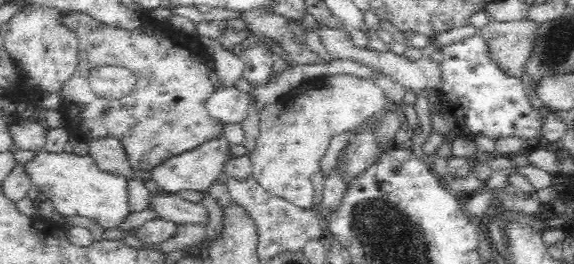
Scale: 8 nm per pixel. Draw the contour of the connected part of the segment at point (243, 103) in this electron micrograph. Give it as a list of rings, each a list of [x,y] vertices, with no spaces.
[[[234,86],[217,88],[207,99],[206,109],[214,119],[224,124],[237,124],[245,120],[249,110],[249,93]]]

